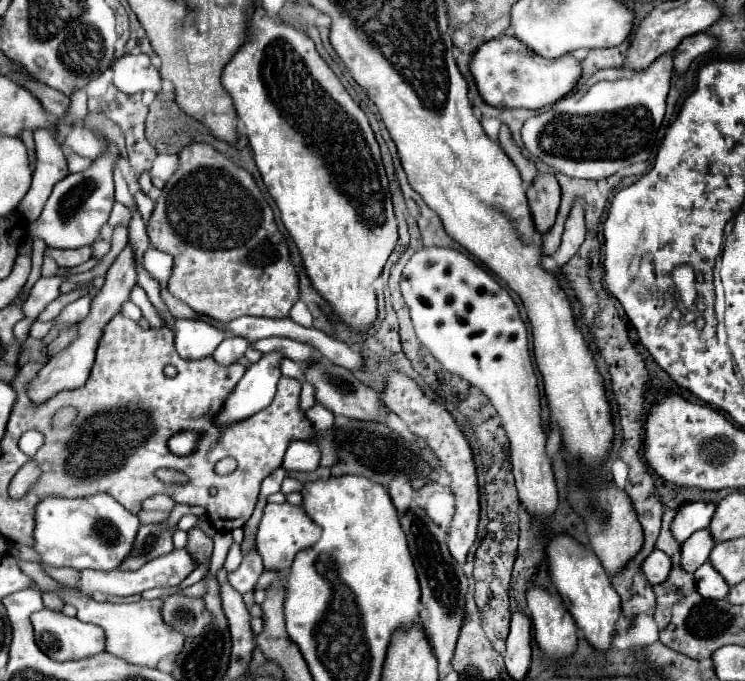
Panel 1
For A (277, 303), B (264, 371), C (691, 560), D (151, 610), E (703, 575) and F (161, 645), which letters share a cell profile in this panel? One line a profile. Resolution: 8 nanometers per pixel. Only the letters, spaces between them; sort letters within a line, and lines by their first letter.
A
B
C
D F
E

